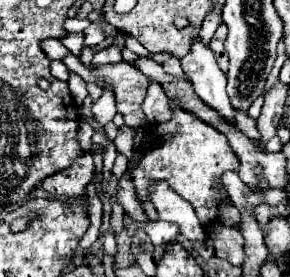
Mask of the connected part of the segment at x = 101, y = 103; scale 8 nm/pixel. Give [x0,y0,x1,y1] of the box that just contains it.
[91,88,117,126]

